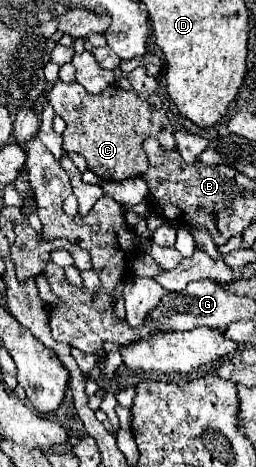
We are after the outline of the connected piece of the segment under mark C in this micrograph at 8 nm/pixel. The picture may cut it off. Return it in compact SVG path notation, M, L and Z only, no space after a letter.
M56 81L52 91L48 93L48 101L54 107L56 115L60 115L66 121L66 131L62 135L64 149L68 153L82 155L88 163L88 169L106 181L122 181L122 179L138 177L148 169L148 163L142 151L142 143L146 137L158 139L164 149L174 149L176 141L174 141L172 129L174 133L188 131L206 139L210 137L208 133L212 131L212 129L200 129L194 123L188 123L188 119L180 117L176 111L176 105L168 99L164 87L160 87L148 99L140 99L136 91L124 91L116 85L104 89L98 95L92 95L92 93L86 93L84 87L80 87L78 83Z

